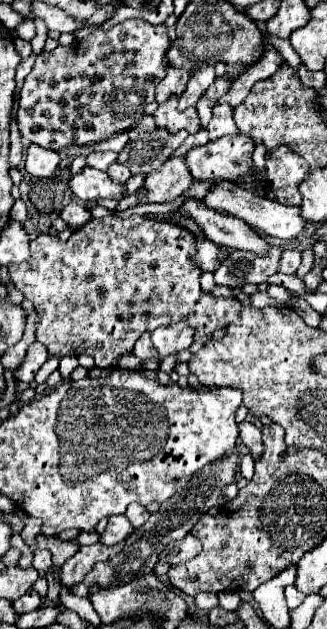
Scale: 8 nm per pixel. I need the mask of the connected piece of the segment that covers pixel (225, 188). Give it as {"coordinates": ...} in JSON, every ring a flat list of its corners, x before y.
{"coordinates":[[220,182,216,184,208,194,206,194,206,206,208,208,220,208,220,210,226,210,228,214,234,214,236,218,244,220,246,224,250,226,256,226,260,230,264,230,268,236,272,238,280,238,280,240,292,240,296,238,306,222,302,220,300,216,300,208,298,206,284,206,280,202,272,202,270,198,262,198,242,186,236,186,232,182]]}

